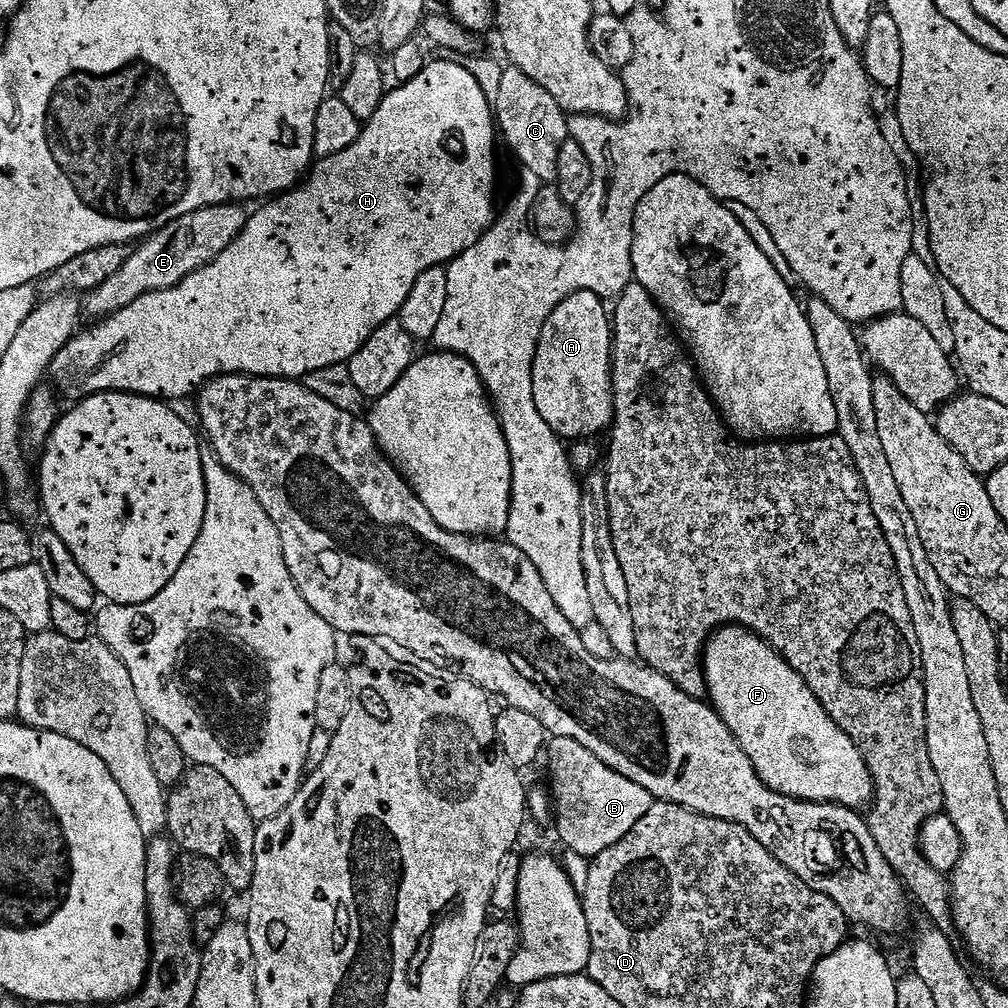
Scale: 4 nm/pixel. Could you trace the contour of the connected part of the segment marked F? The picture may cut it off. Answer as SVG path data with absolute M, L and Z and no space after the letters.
M739 626L718 628L704 645L702 659L704 681L708 683L707 699L722 722L726 722L730 734L734 734L738 746L742 746L746 758L750 758L758 778L762 778L770 790L795 800L840 804L857 810L873 799L872 775L852 739L826 714L800 675L761 636Z

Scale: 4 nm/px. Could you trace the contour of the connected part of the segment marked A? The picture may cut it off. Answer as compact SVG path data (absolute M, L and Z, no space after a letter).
M575 292L567 296L546 318L532 367L534 406L542 414L542 422L550 426L565 442L584 442L596 438L614 419L612 407L612 322L605 301L592 292Z

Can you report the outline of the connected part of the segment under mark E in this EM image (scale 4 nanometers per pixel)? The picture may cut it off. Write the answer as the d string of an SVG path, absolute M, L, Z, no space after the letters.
M243 203L219 204L218 206L206 206L202 210L194 210L194 214L182 214L182 218L174 218L174 222L162 226L151 236L139 241L129 251L122 270L117 270L110 278L106 278L106 282L102 282L102 286L98 286L93 292L87 293L83 297L83 311L87 315L89 312L90 315L96 316L92 318L107 318L118 310L130 306L130 302L134 302L146 294L170 290L174 286L178 286L190 274L202 270L207 264L217 260L236 241L238 234L242 234L250 215L249 209L244 208L247 207Z

